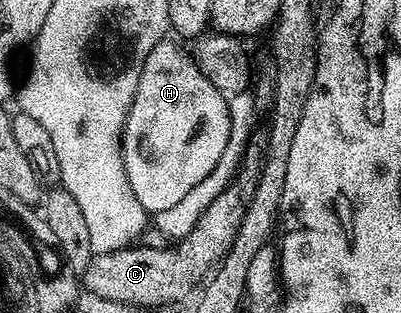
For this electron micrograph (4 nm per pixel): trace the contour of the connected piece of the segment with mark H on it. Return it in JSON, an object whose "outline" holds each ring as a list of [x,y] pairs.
{"outline":[[[165,38],[157,46],[153,46],[153,50],[149,50],[149,58],[145,58],[145,62],[141,66],[141,74],[137,82],[137,90],[133,102],[129,106],[129,114],[127,121],[123,127],[123,134],[119,141],[121,146],[121,154],[123,155],[123,165],[125,166],[125,174],[129,178],[129,186],[133,186],[133,194],[137,194],[137,202],[141,202],[141,206],[148,214],[154,214],[161,210],[172,208],[181,198],[188,194],[189,190],[197,186],[199,182],[204,181],[209,176],[210,171],[221,159],[225,146],[228,145],[230,132],[230,118],[228,97],[221,94],[221,90],[217,90],[217,86],[213,86],[213,82],[209,82],[209,78],[205,78],[205,74],[201,74],[201,70],[195,62],[195,57],[190,51],[187,52],[182,48],[182,43],[176,42],[174,39]]]}

